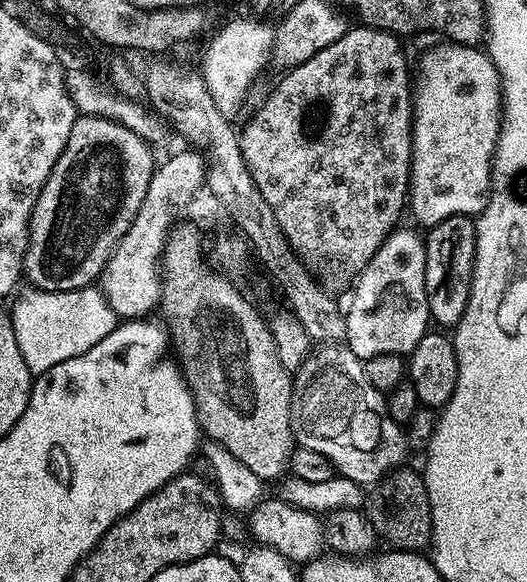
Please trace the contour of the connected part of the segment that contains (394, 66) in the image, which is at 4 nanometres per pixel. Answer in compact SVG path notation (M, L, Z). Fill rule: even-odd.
M361 24L347 29L344 36L340 36L340 40L336 40L332 44L328 44L328 48L324 48L320 52L316 52L316 56L312 56L308 60L304 60L304 64L294 67L293 70L285 71L281 76L282 79L274 86L274 91L267 96L262 102L262 107L251 116L246 122L246 127L241 127L240 141L242 143L242 155L244 156L244 164L248 164L248 172L252 172L252 180L256 184L256 188L260 188L260 196L264 196L264 200L268 200L268 208L272 208L272 212L276 216L276 224L280 224L280 228L284 232L286 242L294 250L294 254L302 265L310 271L311 275L318 280L319 283L327 291L335 292L334 290L342 290L351 285L361 274L363 268L372 260L372 256L376 256L376 252L384 244L384 240L390 233L399 225L398 217L404 214L408 206L408 195L410 193L410 153L412 152L412 136L410 135L410 126L414 122L414 111L412 109L412 76L410 72L406 72L406 54L402 51L399 35L390 34L386 30L375 30L373 26L363 26Z

